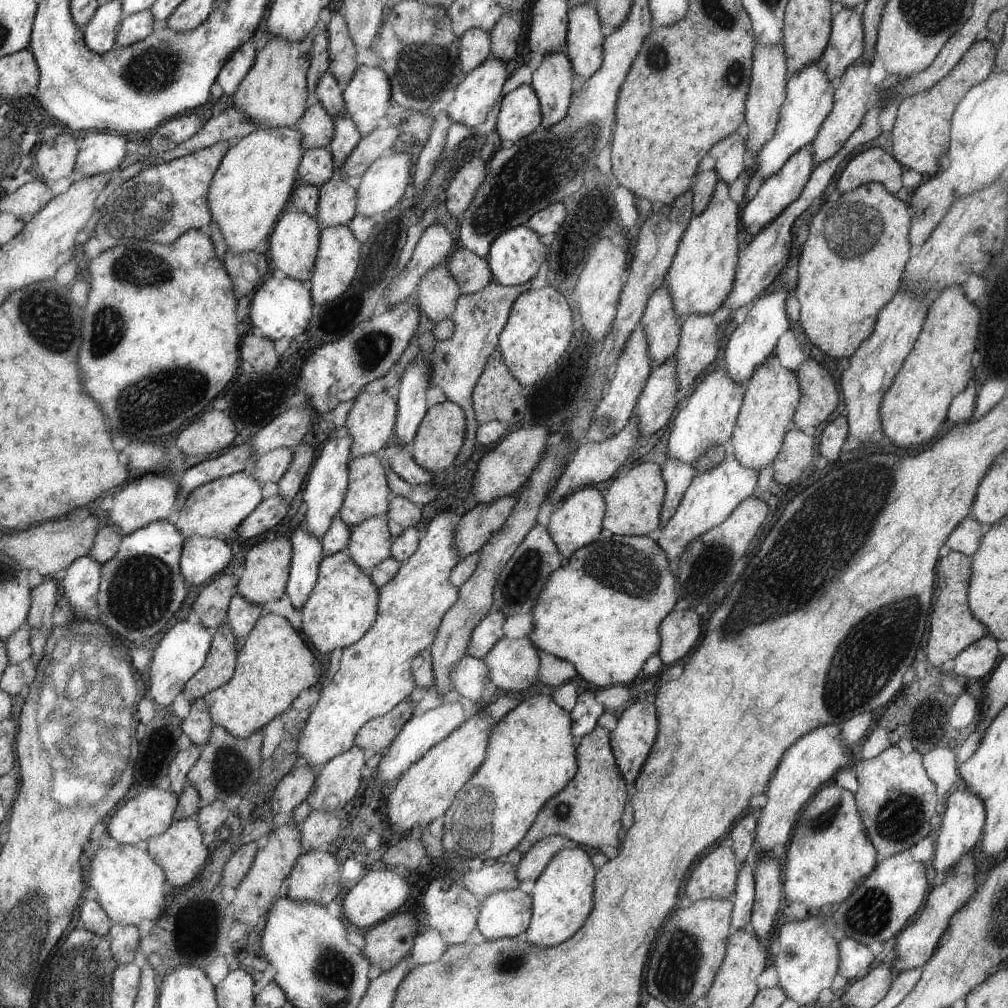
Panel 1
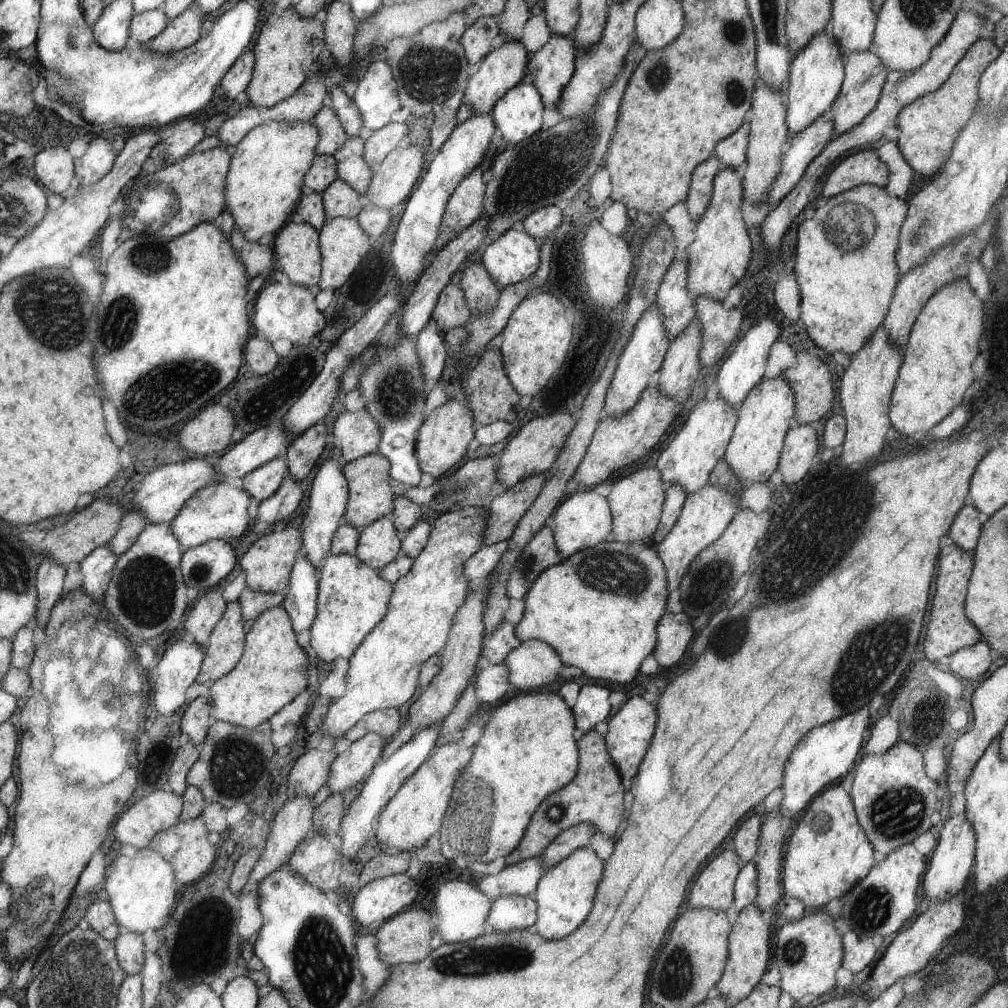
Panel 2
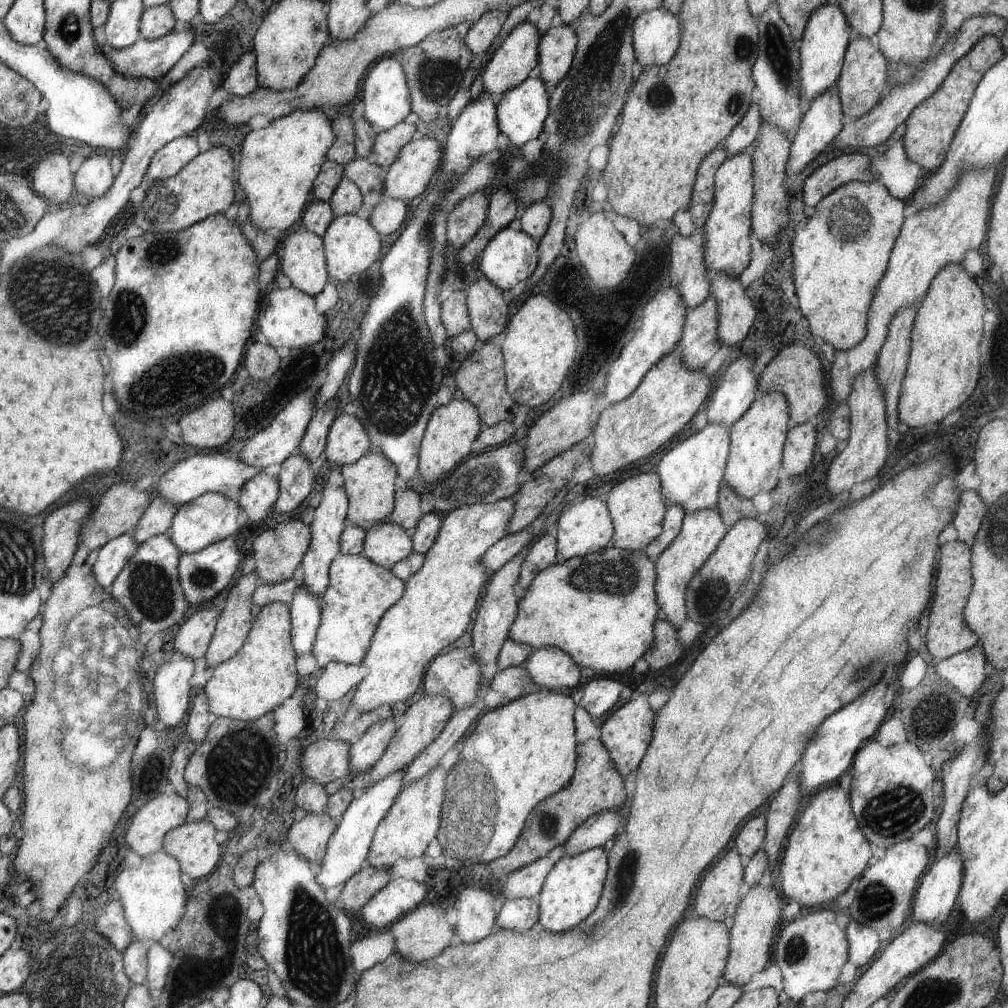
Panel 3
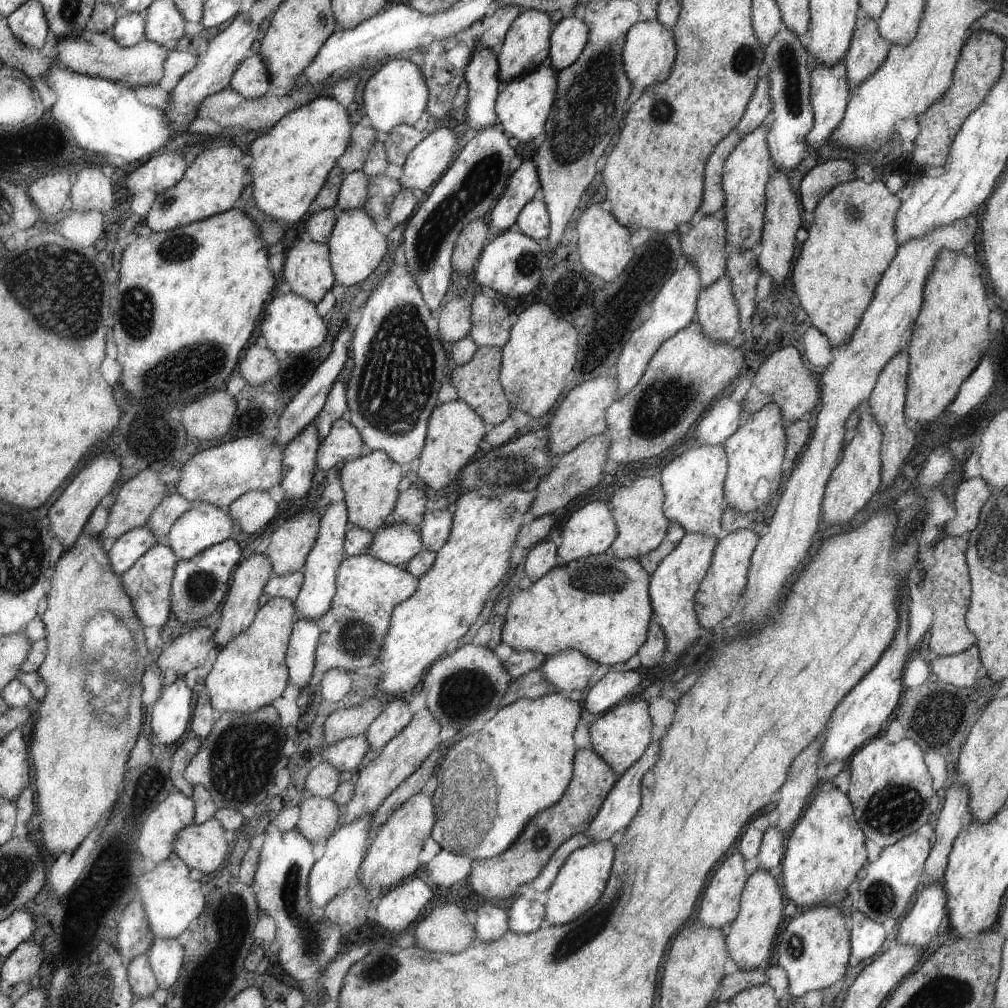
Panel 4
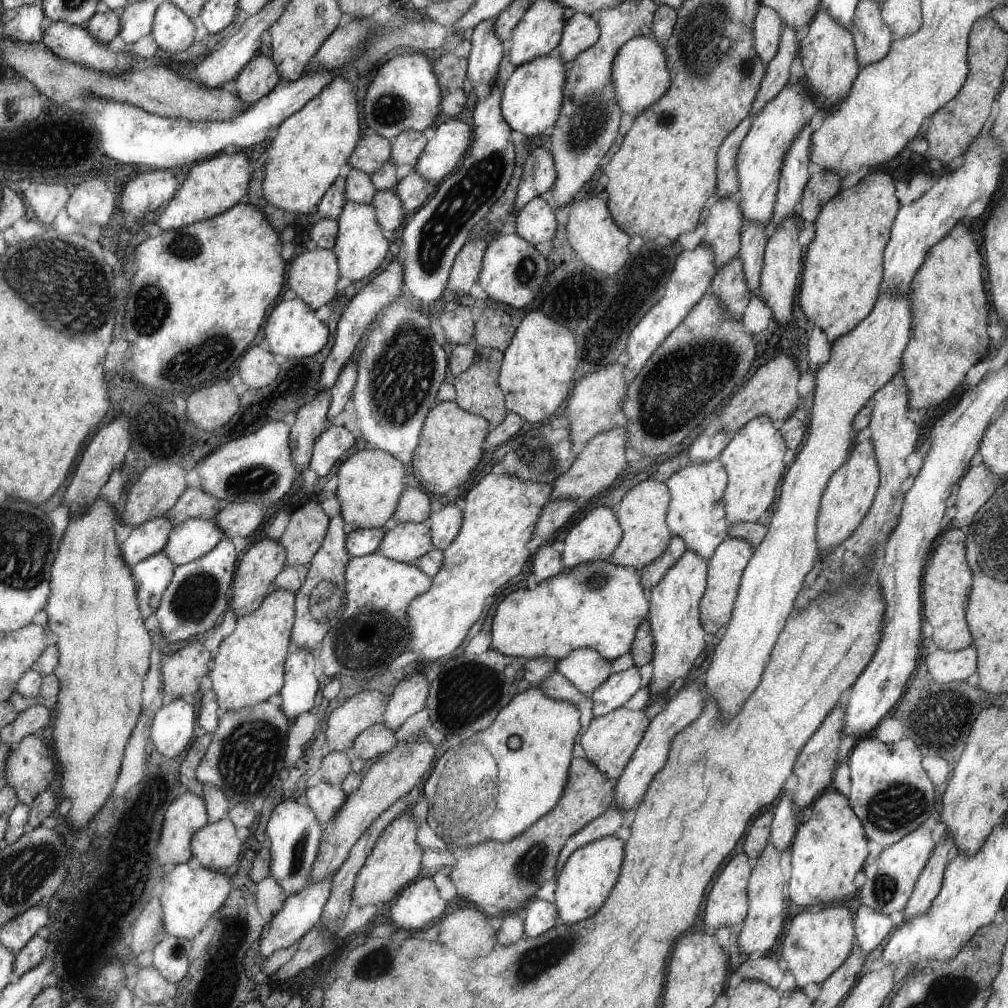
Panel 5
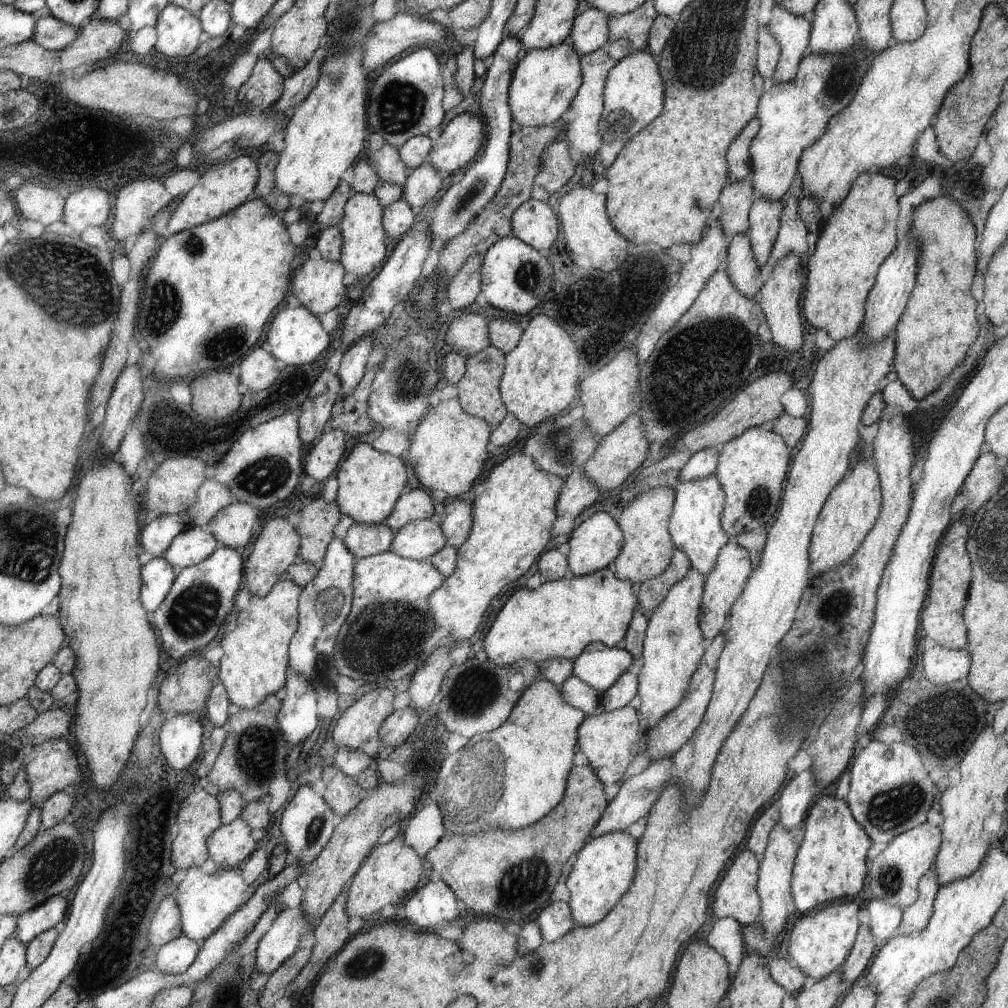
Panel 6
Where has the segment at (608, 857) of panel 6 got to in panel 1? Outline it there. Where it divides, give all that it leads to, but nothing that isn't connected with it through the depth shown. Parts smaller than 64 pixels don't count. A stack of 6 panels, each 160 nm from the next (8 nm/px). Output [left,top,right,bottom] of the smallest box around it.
[526,848,596,946]

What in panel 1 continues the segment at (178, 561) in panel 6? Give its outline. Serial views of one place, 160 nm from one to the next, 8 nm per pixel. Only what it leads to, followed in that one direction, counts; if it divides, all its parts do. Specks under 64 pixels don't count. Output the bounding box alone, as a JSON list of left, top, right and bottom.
[175,472,263,540]

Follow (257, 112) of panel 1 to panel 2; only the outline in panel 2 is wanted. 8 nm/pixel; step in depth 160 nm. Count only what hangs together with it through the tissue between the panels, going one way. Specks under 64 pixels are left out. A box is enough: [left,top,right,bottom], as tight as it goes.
[246,7,325,107]

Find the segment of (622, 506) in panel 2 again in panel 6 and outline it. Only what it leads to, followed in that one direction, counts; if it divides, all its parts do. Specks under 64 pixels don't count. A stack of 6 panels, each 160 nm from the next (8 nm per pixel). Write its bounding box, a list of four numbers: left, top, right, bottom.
[611,487,676,585]

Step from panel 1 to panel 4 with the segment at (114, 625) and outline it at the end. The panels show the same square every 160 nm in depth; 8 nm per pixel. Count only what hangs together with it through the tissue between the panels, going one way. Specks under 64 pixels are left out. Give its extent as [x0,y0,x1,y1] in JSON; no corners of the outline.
[121,543,178,627]

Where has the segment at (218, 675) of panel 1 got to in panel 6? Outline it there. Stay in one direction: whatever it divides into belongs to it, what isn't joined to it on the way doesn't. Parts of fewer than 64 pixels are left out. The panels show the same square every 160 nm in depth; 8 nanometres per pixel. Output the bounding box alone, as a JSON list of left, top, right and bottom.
[246,516,302,596]

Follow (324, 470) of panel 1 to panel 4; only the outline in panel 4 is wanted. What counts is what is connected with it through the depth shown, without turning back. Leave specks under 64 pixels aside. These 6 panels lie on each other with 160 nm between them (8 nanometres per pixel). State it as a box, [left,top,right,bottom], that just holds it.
[295,500,348,625]

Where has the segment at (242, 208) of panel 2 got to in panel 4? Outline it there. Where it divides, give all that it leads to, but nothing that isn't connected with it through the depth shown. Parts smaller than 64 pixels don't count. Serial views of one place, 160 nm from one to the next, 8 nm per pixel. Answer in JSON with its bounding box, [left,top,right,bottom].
[249,95,352,227]

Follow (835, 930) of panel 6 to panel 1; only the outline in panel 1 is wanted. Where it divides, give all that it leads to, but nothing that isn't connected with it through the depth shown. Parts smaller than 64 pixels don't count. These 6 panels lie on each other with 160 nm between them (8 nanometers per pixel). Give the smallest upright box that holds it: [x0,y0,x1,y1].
[774,916,838,1007]

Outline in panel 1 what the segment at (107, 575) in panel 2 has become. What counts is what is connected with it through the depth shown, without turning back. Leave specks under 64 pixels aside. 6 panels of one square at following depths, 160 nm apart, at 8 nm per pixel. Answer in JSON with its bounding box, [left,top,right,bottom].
[58,556,102,608]

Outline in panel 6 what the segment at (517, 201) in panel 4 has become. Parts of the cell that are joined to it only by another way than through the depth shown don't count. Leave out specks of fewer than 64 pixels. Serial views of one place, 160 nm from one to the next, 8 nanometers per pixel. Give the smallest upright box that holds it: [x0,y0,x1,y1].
[535,141,575,194]

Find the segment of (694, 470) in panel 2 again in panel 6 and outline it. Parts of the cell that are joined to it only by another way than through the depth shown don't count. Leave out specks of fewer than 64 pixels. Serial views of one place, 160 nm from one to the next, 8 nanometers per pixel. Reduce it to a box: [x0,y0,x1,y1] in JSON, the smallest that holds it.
[670,474,731,574]

